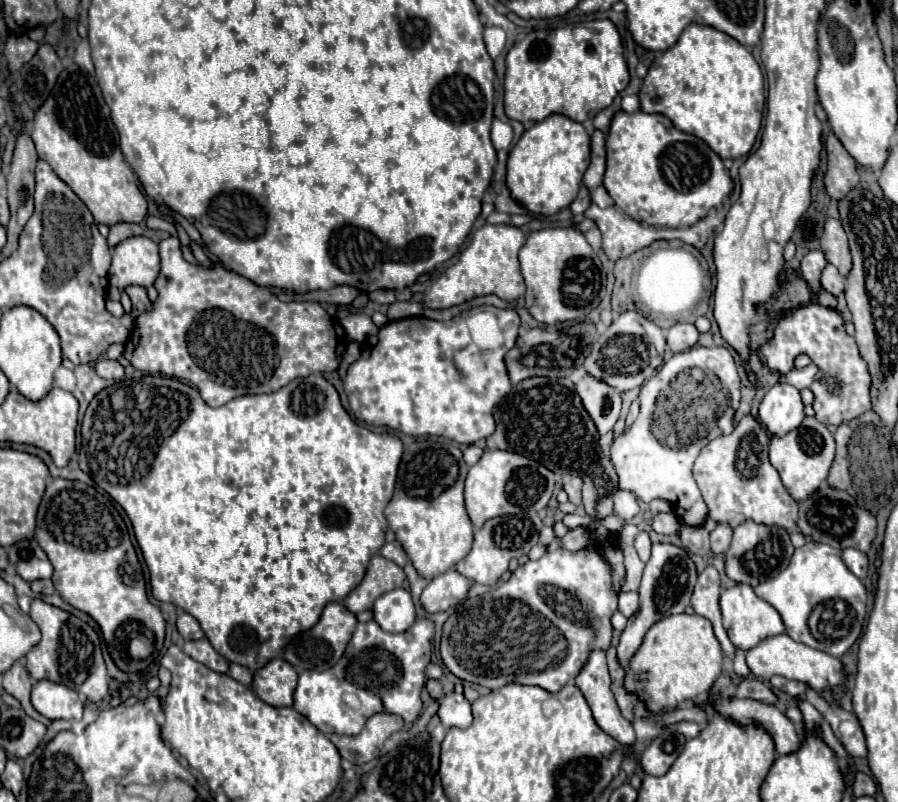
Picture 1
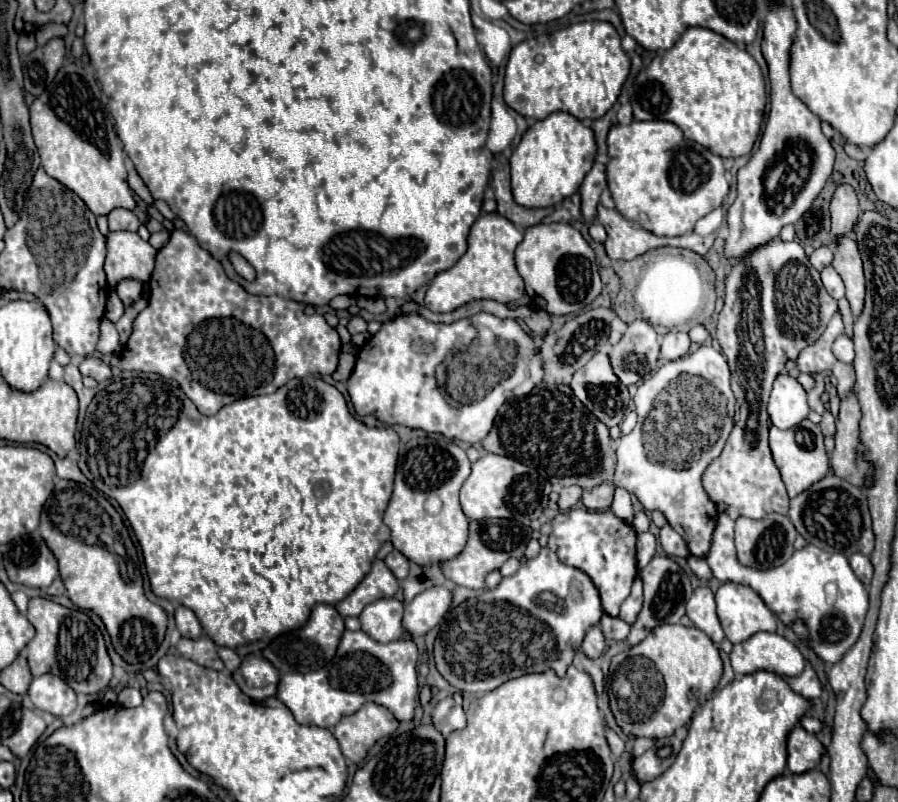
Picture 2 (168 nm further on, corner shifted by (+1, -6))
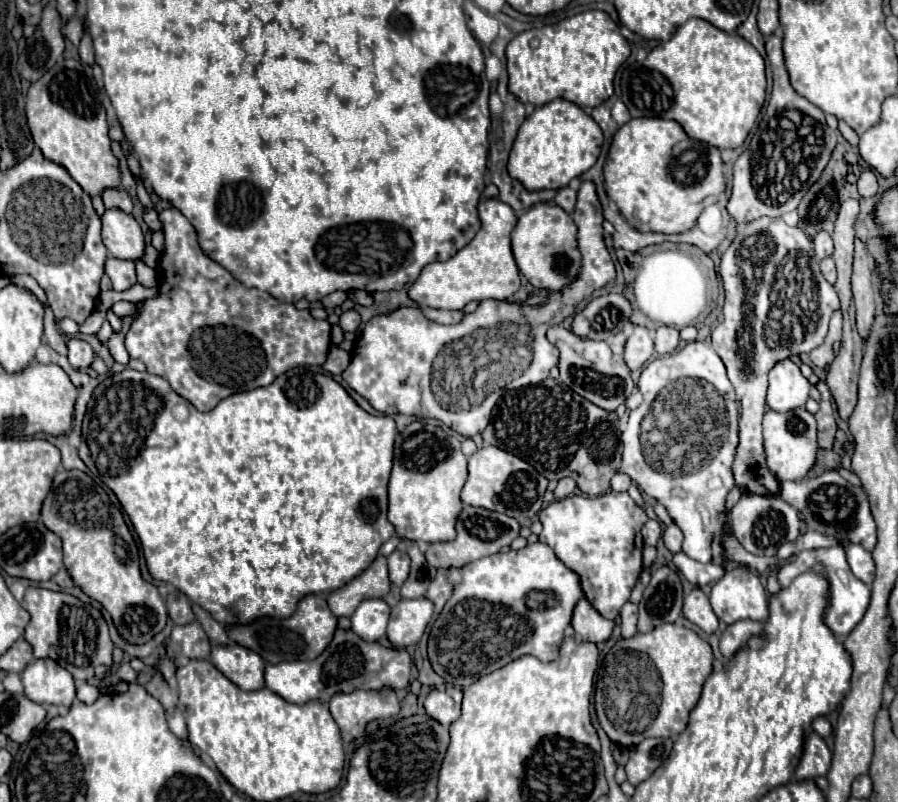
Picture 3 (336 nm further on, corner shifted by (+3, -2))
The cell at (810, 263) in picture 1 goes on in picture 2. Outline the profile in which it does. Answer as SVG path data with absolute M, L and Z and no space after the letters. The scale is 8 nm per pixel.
M821 246L821 248L817 248L817 250L809 256L809 260L811 260L811 264L813 264L817 270L823 270L825 266L829 266L829 264L833 262L833 250L831 250L831 246Z

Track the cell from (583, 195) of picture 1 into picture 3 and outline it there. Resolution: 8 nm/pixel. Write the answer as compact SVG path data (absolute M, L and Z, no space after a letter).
M569 186L561 188L561 190L557 192L557 196L555 196L555 204L557 204L559 208L563 208L567 214L573 212L575 202L577 202L577 192L575 192L573 188L569 188Z

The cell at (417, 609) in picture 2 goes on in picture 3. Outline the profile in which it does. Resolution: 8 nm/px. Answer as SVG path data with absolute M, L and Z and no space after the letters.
M427 598L399 600L389 618L387 636L393 646L407 648L417 644L433 616L433 602Z

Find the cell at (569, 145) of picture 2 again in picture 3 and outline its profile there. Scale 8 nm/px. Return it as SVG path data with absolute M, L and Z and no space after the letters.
M557 98L541 108L535 108L535 112L521 124L509 154L507 170L509 176L519 180L529 192L559 190L597 162L601 144L603 134L597 122L579 106L573 106L573 102Z

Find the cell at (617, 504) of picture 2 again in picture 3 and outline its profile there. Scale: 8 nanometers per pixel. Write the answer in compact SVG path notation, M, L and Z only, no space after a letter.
M615 474L613 478L611 478L611 490L615 490L615 492L627 492L627 488L631 486L631 478L629 476L625 476L625 474Z

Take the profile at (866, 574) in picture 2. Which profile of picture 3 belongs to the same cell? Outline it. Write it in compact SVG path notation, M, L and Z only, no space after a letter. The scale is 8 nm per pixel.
M851 544L845 548L847 552L847 562L853 570L853 574L863 580L867 586L871 586L873 578L875 578L875 562L871 558L871 552L867 552L863 546L859 544Z

